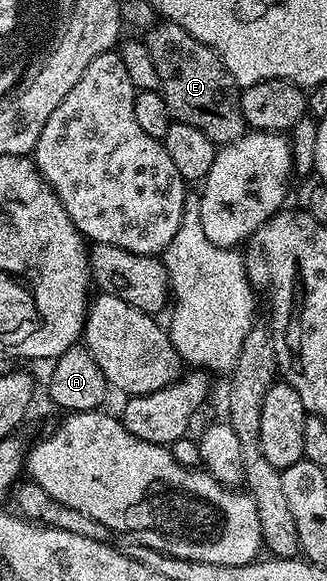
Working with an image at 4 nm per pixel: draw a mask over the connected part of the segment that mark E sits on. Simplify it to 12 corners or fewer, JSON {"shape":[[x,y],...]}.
{"shape":[[165,19],[145,30],[174,121],[218,147],[246,134],[240,86]]}

